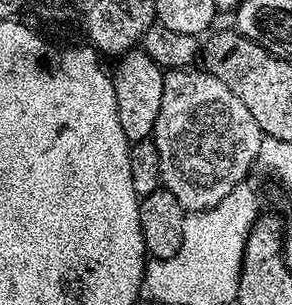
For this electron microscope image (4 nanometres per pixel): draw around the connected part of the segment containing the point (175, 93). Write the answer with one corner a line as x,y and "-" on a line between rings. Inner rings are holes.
183,68
166,70
164,80
164,96
160,96
160,116
156,116
152,141
156,144
156,152
160,152
160,176
162,186
180,200
183,210
207,210
220,200
229,198
230,193
247,181
246,173
255,169
263,140
260,124
252,117
252,112
240,104
239,98
228,92
228,84
216,80
216,76
207,74
205,69

